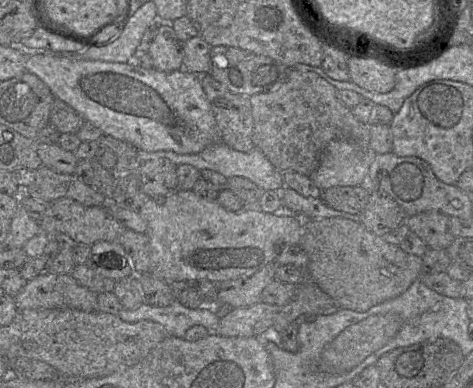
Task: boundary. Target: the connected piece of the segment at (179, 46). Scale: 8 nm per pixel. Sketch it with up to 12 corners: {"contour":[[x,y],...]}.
{"contour":[[157,19],[148,53],[159,71],[183,69],[183,42]]}

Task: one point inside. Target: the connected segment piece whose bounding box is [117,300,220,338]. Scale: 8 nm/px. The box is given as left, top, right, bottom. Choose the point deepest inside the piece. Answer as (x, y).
(176, 319)

